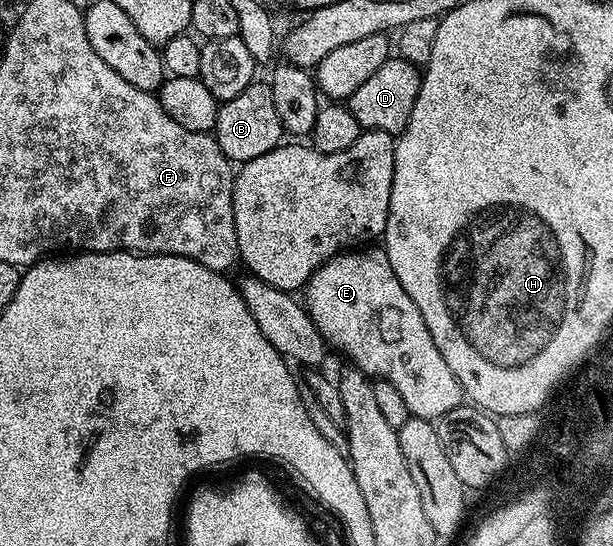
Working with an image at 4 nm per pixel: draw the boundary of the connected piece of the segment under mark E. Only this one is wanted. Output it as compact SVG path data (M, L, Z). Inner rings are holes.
M352 249L327 259L308 278L302 291L303 306L329 348L337 347L342 354L349 355L351 362L358 365L365 375L391 383L398 393L402 393L409 416L435 421L450 409L461 406L460 382L454 377L450 365L446 365L442 353L438 353L438 345L434 345L426 321L422 321L418 305L414 305L406 289L402 289L388 254L383 249L368 250L372 249Z

